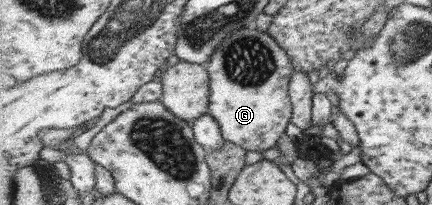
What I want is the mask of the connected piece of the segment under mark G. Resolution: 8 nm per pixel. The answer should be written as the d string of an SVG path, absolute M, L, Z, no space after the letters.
M243 27L227 37L213 57L204 64L211 81L210 113L219 122L223 137L237 146L241 145L247 151L267 151L277 147L279 139L287 131L289 121L292 121L294 105L289 95L289 83L295 68L288 51L277 43L276 39L266 32L258 31L253 27Z

